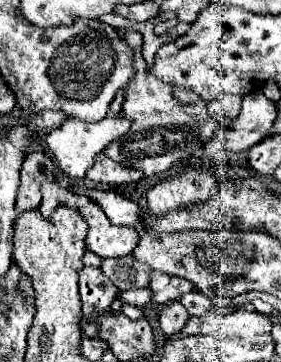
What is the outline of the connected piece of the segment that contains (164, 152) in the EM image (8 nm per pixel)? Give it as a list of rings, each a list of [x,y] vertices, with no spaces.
[[[127,29],[125,39],[134,51],[136,77],[130,81],[126,89],[122,115],[132,119],[132,125],[124,137],[116,139],[106,147],[106,155],[122,165],[142,169],[146,177],[152,177],[168,171],[174,163],[182,159],[198,155],[198,151],[202,151],[202,143],[206,143],[206,139],[210,139],[210,135],[214,135],[214,131],[218,131],[222,123],[208,113],[206,101],[178,103],[178,99],[174,99],[174,87],[162,83],[154,75],[146,75],[146,61],[141,50],[143,43],[141,33]]]

